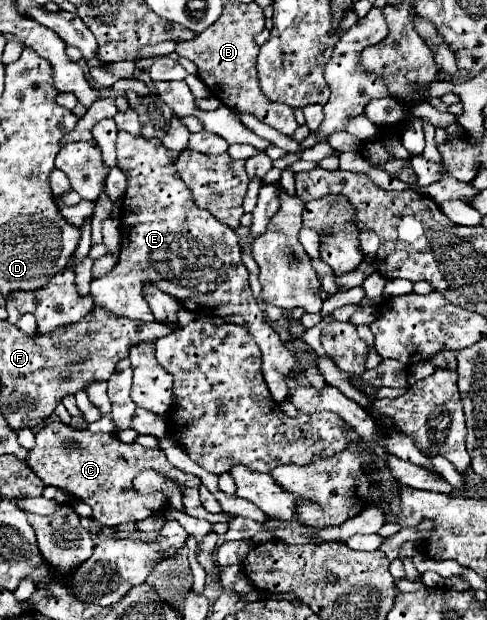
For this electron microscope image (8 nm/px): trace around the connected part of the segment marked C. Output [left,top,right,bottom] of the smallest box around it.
[27,416,199,526]

